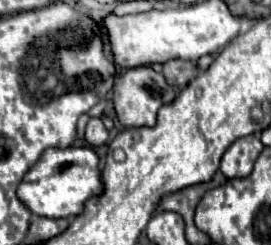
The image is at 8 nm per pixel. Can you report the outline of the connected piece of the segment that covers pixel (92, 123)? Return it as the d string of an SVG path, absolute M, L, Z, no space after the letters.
M90 118L88 126L86 126L86 142L92 148L96 148L96 146L106 144L106 140L108 140L108 130L104 128L102 120L100 118Z

